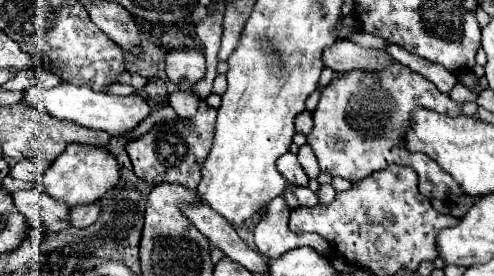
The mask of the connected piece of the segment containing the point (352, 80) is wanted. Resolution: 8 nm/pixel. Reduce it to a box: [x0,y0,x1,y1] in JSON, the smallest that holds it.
[308,62,464,204]

